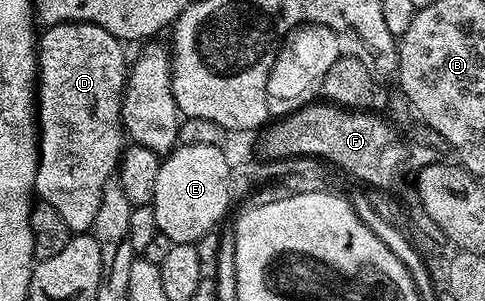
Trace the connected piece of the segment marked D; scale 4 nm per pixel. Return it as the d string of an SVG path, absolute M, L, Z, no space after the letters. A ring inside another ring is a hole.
M59 23L47 28L38 39L38 146L40 148L40 162L36 164L35 194L54 209L58 209L62 221L66 221L69 232L88 233L94 225L94 217L98 217L98 205L102 205L102 189L113 182L118 171L121 154L126 146L126 134L120 119L120 107L123 101L125 80L128 77L130 59L124 56L125 44L115 39L106 29L93 23Z

